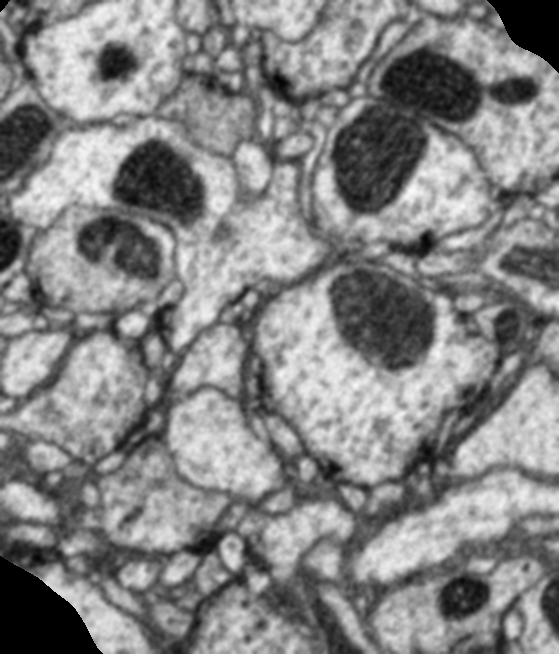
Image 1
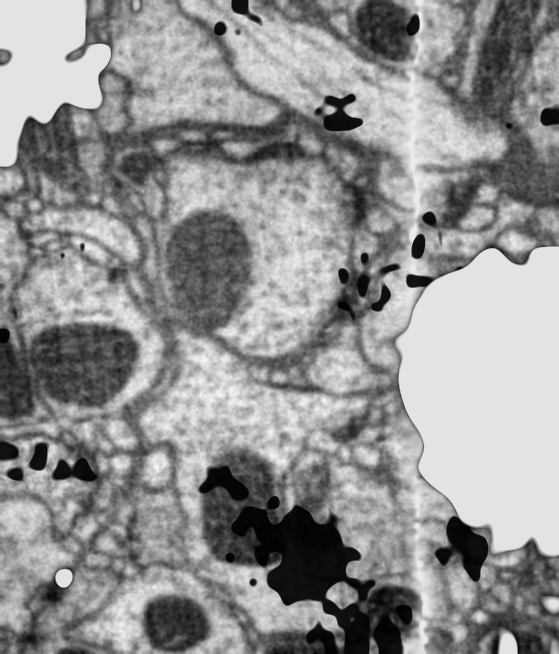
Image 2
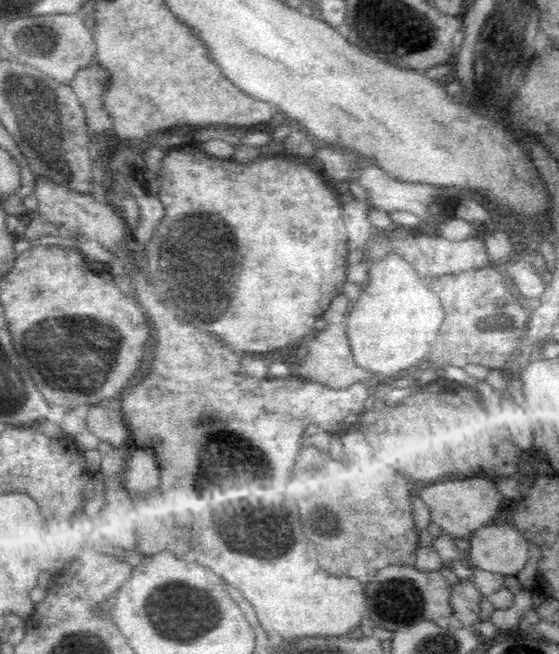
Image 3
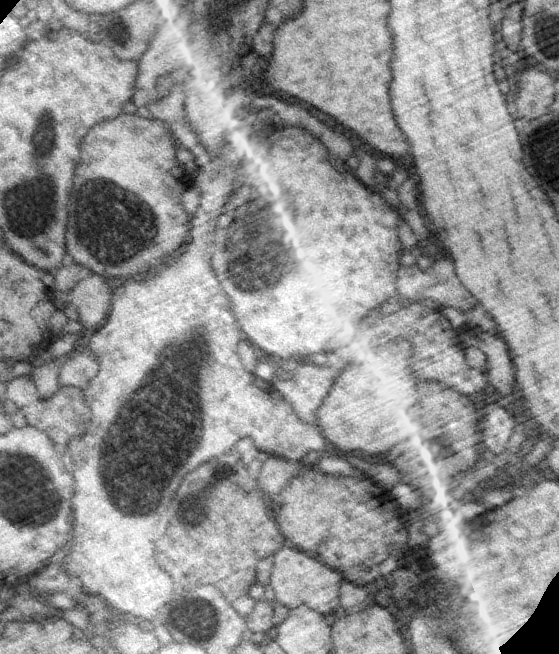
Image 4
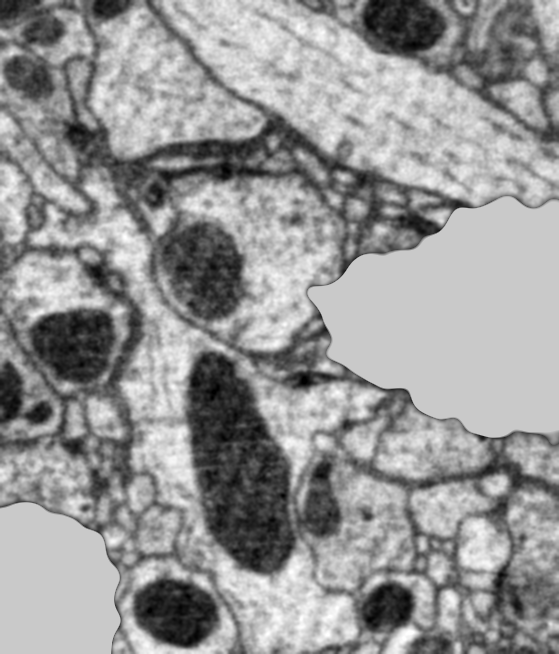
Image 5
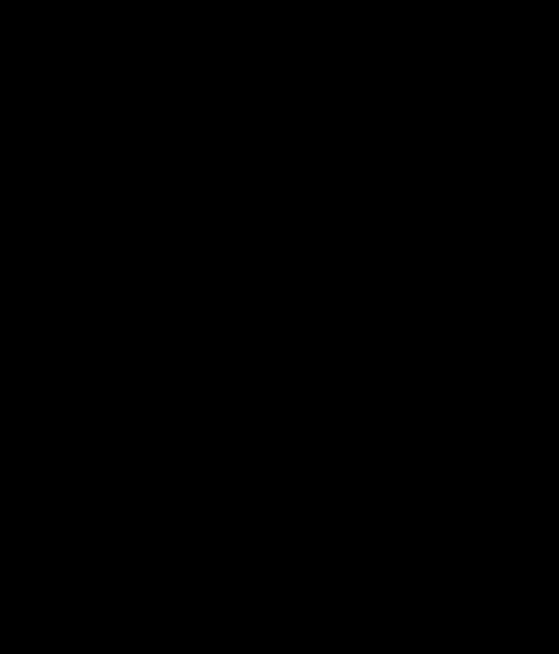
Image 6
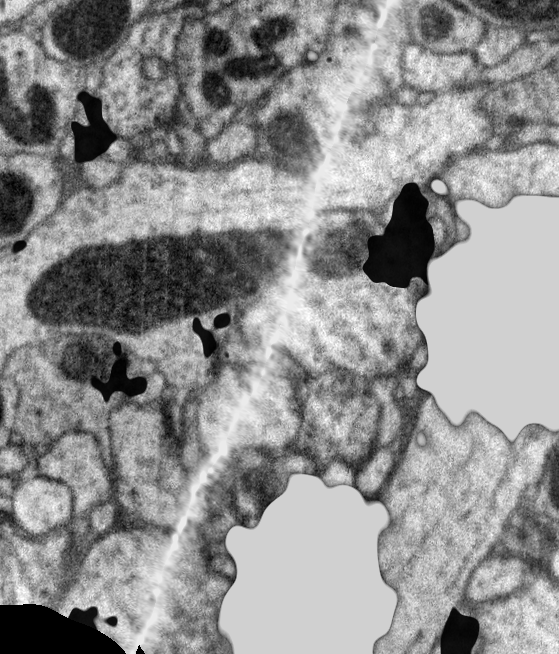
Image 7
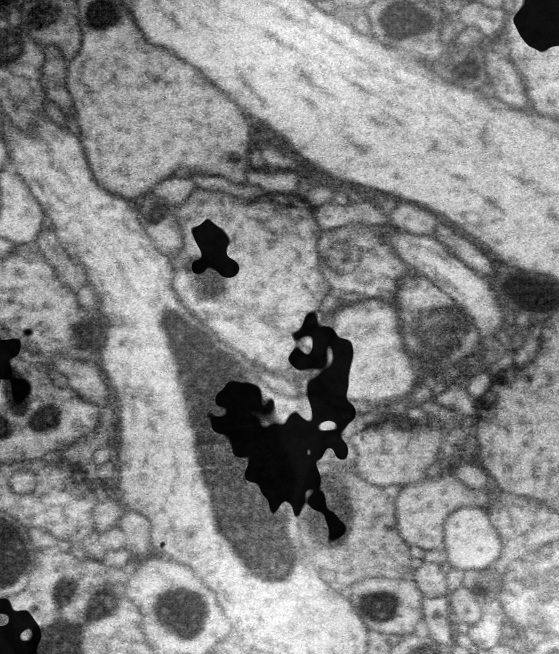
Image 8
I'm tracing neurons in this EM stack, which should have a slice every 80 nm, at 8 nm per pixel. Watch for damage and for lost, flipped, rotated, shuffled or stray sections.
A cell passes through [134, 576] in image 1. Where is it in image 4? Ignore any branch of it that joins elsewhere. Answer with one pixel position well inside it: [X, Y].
[497, 428]

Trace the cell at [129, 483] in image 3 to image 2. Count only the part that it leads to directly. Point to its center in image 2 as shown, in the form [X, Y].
[155, 469]

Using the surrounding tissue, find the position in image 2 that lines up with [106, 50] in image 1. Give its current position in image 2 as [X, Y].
[171, 643]

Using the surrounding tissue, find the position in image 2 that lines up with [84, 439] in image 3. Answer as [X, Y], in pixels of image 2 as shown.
[91, 446]

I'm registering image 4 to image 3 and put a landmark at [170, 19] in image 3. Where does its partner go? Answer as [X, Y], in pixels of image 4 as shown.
[391, 15]

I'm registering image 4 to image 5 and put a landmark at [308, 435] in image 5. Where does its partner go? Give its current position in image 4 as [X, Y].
[237, 436]

